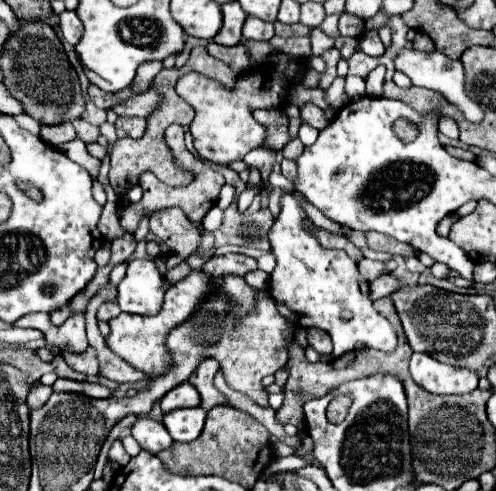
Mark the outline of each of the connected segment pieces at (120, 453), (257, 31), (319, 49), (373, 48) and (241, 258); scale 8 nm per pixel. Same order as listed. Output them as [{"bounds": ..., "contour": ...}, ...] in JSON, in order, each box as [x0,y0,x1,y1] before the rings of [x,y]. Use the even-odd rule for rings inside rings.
[{"bounds":[108,440,130,466],"contour":[[[116,440],[116,442],[112,444],[112,448],[110,448],[110,452],[108,452],[108,458],[114,460],[114,462],[118,462],[120,466],[128,464],[128,460],[130,460],[130,456],[126,454],[126,450],[124,450],[124,446],[122,446],[120,440]]]},{"bounds":[242,18,274,40],"contour":[[[246,18],[246,24],[242,28],[242,36],[246,40],[270,40],[274,36],[272,22],[264,22],[260,18]]]},{"bounds":[310,28,334,56],"contour":[[[314,28],[310,36],[312,36],[312,56],[322,56],[326,50],[334,46],[334,40],[328,38],[320,28]]]},{"bounds":[358,28,384,56],"contour":[[[374,28],[370,32],[366,32],[366,36],[362,36],[362,40],[358,40],[358,42],[360,42],[360,50],[366,52],[368,56],[384,54],[384,44],[378,38],[378,30],[374,30]]]},{"bounds":[202,254,256,276],"contour":[[[222,254],[222,256],[212,256],[202,266],[202,270],[212,276],[224,276],[224,274],[244,276],[246,272],[256,270],[256,260],[244,254]]]}]

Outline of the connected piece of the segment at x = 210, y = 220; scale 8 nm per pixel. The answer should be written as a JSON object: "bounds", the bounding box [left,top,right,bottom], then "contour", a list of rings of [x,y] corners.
{"bounds":[204,206,224,232],"contour":[[[214,206],[206,216],[204,216],[204,228],[208,232],[214,232],[218,230],[218,226],[222,226],[222,216],[224,216],[224,210],[220,206]]]}

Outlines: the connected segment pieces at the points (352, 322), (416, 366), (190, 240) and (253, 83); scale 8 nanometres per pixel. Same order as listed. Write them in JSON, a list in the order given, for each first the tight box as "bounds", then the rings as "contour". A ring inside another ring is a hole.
[{"bounds":[268,194,398,356],"contour":[[[292,194],[282,196],[282,212],[268,232],[270,250],[276,258],[276,268],[270,274],[270,296],[274,298],[282,316],[302,315],[304,326],[318,326],[326,330],[334,342],[334,354],[342,356],[362,342],[368,348],[392,352],[398,346],[392,324],[374,308],[368,297],[368,283],[358,272],[354,260],[344,250],[322,248],[312,234],[302,228],[306,212]],[[342,312],[350,312],[350,320],[342,320]]]},{"bounds":[410,354,478,394],"contour":[[[412,354],[410,362],[412,362],[414,380],[420,382],[422,388],[426,388],[428,392],[468,394],[478,386],[478,376],[474,372],[440,364],[428,354]]]},{"bounds":[150,208,200,266],"contour":[[[164,208],[154,212],[150,216],[150,232],[170,246],[172,254],[168,262],[172,266],[184,262],[200,244],[200,232],[180,208]]]},{"bounds":[176,66,292,166],"contour":[[[258,66],[250,72],[240,74],[234,82],[234,88],[224,88],[220,82],[210,80],[200,72],[188,72],[180,76],[176,92],[196,112],[190,124],[190,134],[194,138],[196,152],[212,164],[226,166],[234,160],[242,160],[250,150],[262,146],[268,136],[268,128],[252,118],[252,110],[282,108],[290,98],[290,84],[292,80],[286,80],[286,76],[282,76],[282,72],[278,72],[274,66]]]}]

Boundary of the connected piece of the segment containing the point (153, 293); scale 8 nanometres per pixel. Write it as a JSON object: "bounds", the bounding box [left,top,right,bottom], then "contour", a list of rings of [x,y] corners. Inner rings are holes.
{"bounds":[118,260,164,316],"contour":[[[152,260],[128,262],[126,278],[118,284],[118,304],[122,312],[154,316],[162,308],[164,280]]]}

